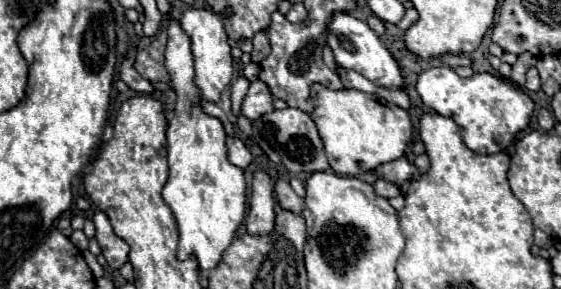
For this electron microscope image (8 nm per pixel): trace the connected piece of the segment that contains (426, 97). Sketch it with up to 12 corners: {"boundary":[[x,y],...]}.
{"boundary":[[419,74],[423,104],[479,154],[505,150],[533,100],[491,74]]}

